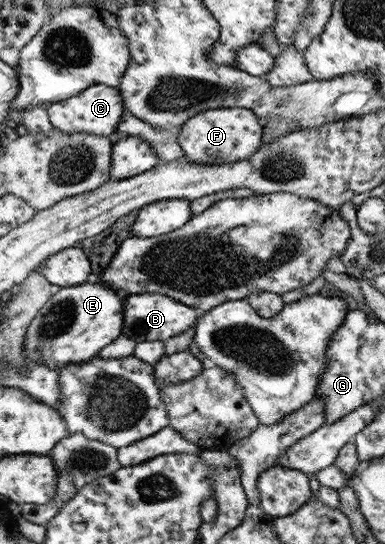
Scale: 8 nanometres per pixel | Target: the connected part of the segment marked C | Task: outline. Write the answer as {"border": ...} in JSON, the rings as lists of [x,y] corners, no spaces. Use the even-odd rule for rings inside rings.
{"border":[[[97,85],[89,87],[80,95],[51,103],[47,108],[50,123],[55,129],[66,133],[90,133],[108,137],[117,131],[117,127],[124,117],[125,104],[119,87]]]}

